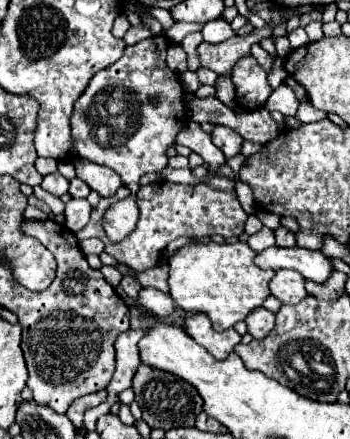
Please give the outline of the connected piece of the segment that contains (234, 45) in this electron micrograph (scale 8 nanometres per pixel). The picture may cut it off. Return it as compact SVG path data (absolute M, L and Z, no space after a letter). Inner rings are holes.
M268 24L264 30L254 30L254 34L248 34L248 36L232 36L230 40L224 40L220 44L208 44L208 42L202 42L198 46L198 60L200 60L200 66L204 68L210 68L214 70L216 74L230 74L232 72L232 66L244 58L244 56L250 56L250 48L252 44L256 44L258 40L262 38L268 38L272 36L272 26Z

